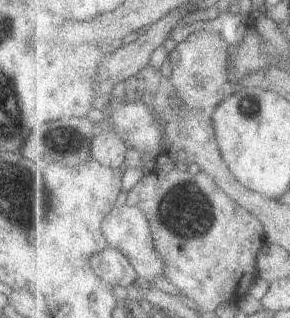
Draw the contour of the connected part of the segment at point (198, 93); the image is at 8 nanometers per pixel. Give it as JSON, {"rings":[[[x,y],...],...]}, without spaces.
{"rings":[[[199,31],[190,40],[177,44],[171,52],[173,75],[171,80],[177,86],[181,98],[199,110],[219,106],[225,100],[225,84],[229,84],[228,72],[230,66],[230,42],[220,33]]]}

